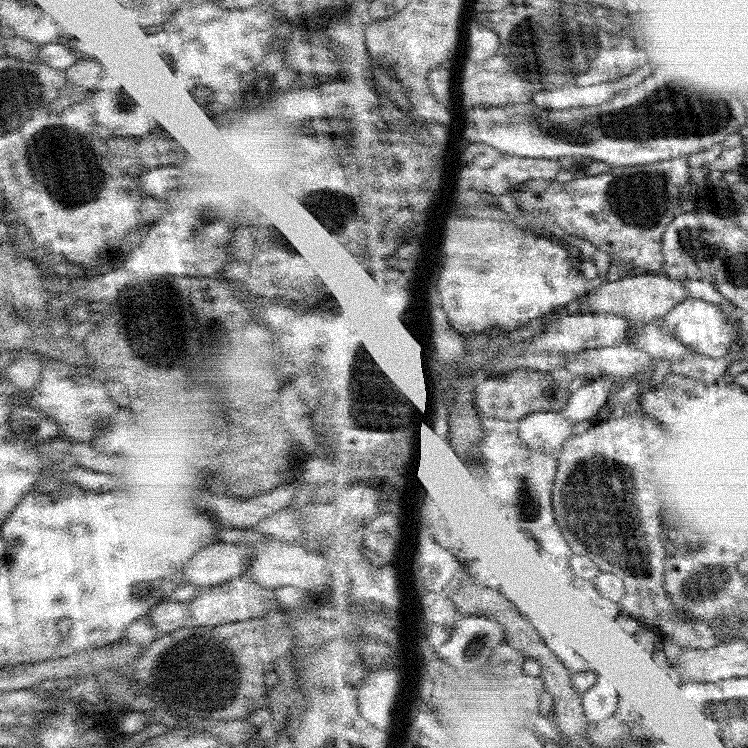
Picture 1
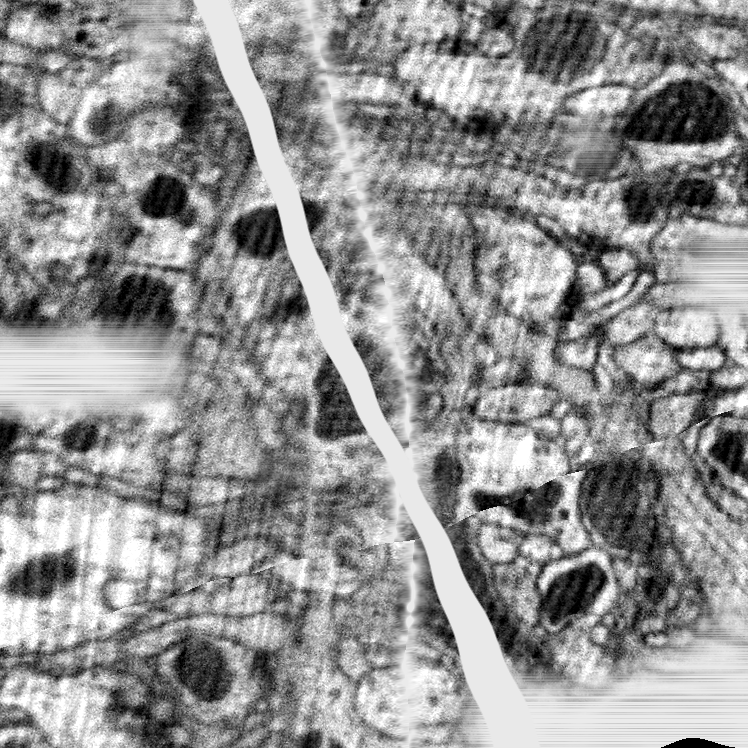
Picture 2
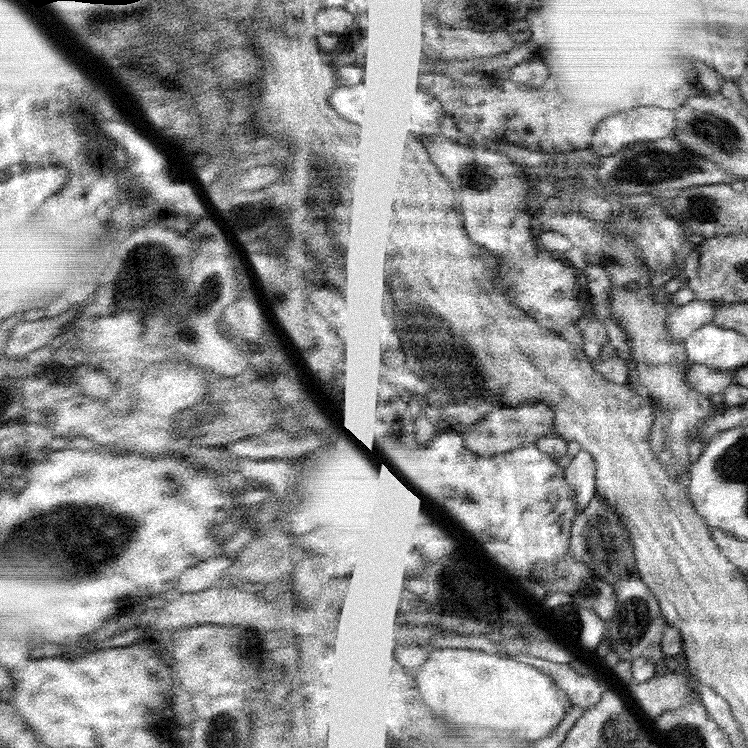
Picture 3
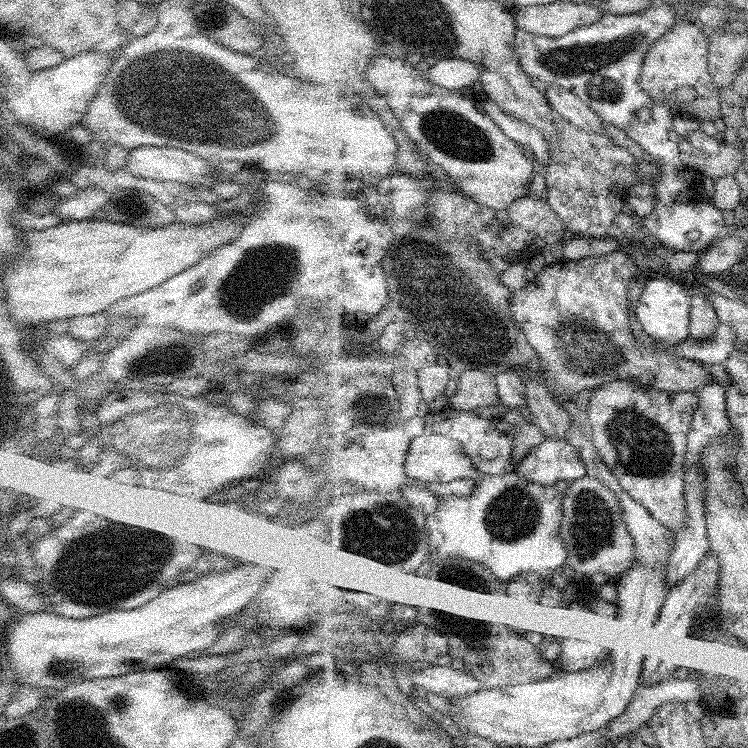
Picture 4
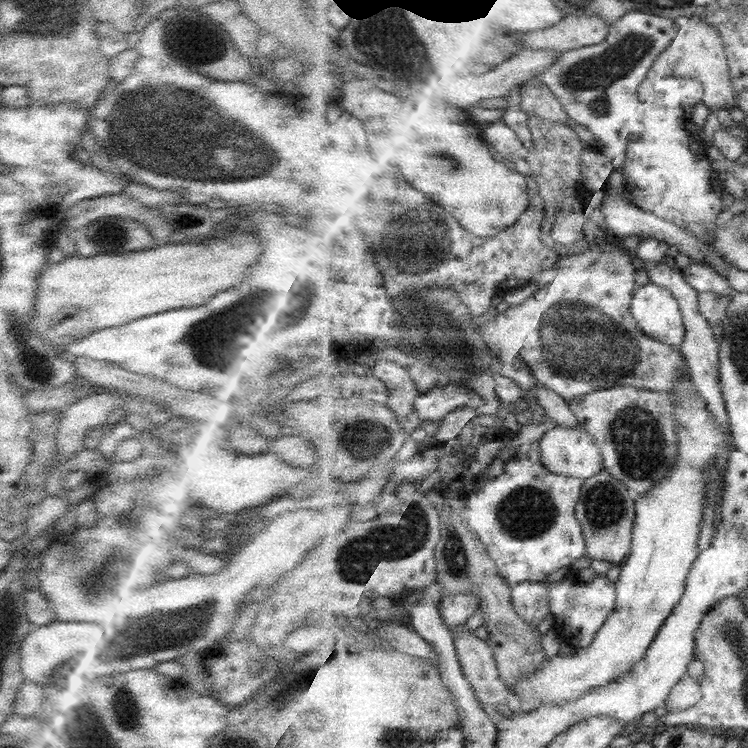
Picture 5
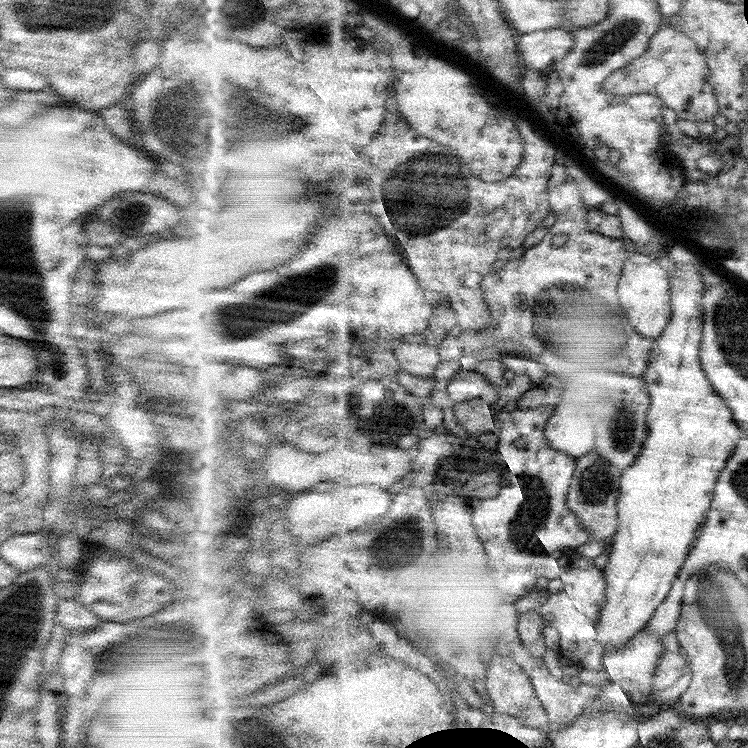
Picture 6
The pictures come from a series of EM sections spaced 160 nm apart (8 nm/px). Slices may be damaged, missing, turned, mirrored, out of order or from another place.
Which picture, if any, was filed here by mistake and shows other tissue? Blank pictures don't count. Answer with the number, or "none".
none

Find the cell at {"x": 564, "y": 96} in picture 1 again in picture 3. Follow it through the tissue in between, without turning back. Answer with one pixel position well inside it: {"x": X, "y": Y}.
{"x": 640, "y": 125}

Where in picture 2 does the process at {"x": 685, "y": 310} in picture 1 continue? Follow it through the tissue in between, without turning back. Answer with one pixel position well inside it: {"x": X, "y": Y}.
{"x": 689, "y": 328}

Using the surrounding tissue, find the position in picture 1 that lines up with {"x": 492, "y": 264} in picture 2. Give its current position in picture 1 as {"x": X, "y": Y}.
{"x": 474, "y": 261}

